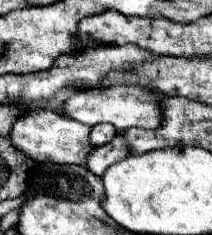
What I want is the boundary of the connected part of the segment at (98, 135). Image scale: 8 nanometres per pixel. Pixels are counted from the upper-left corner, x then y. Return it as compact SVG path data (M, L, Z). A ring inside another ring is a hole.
M102 123L102 125L94 125L94 129L90 131L90 143L92 145L106 145L106 143L110 143L112 139L116 137L116 129L114 127L110 127L110 125L106 125L106 123Z

